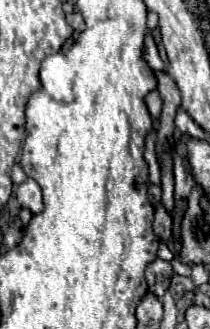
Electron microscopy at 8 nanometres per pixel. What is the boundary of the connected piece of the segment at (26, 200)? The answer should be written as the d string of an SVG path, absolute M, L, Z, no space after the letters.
M28 178L24 184L20 184L16 190L16 196L18 196L18 202L22 204L22 208L28 208L32 214L38 214L44 208L42 190L34 178Z

